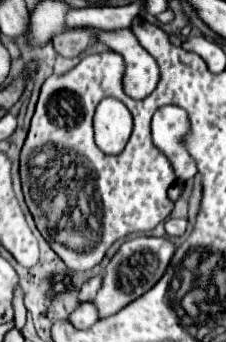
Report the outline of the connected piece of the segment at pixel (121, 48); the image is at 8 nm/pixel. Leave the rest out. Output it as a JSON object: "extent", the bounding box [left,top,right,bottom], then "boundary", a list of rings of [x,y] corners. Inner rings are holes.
{"extent":[98,28,160,100],"boundary":[[[130,28],[100,32],[98,38],[124,58],[124,94],[130,94],[130,98],[134,100],[142,100],[144,95],[149,95],[156,88],[160,79],[159,67],[153,62],[152,56],[140,46]]]}

